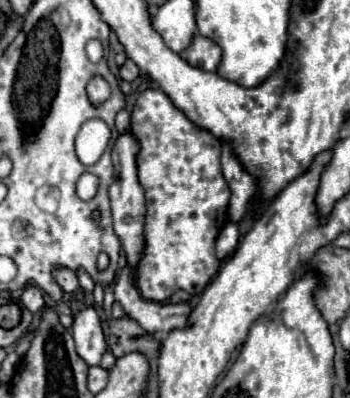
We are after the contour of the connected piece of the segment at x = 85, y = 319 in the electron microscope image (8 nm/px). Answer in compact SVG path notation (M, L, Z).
M83 309L73 321L73 339L77 355L89 365L99 365L103 353L107 351L105 337L101 331L101 321L95 309Z

